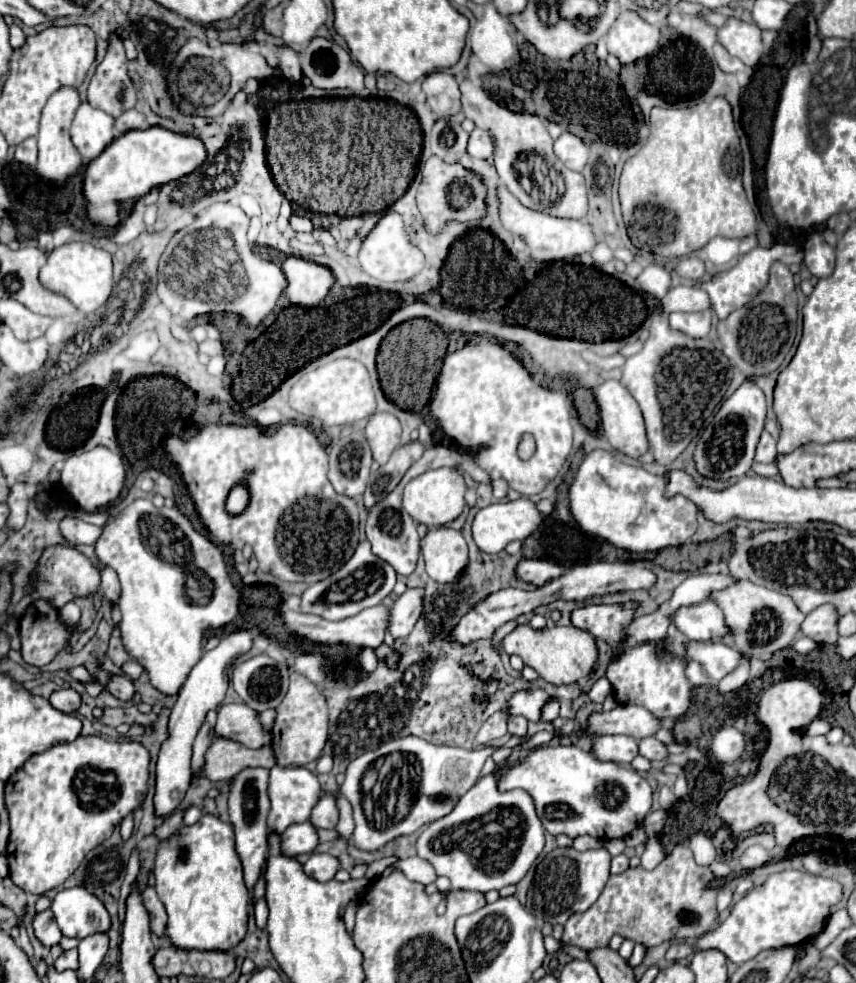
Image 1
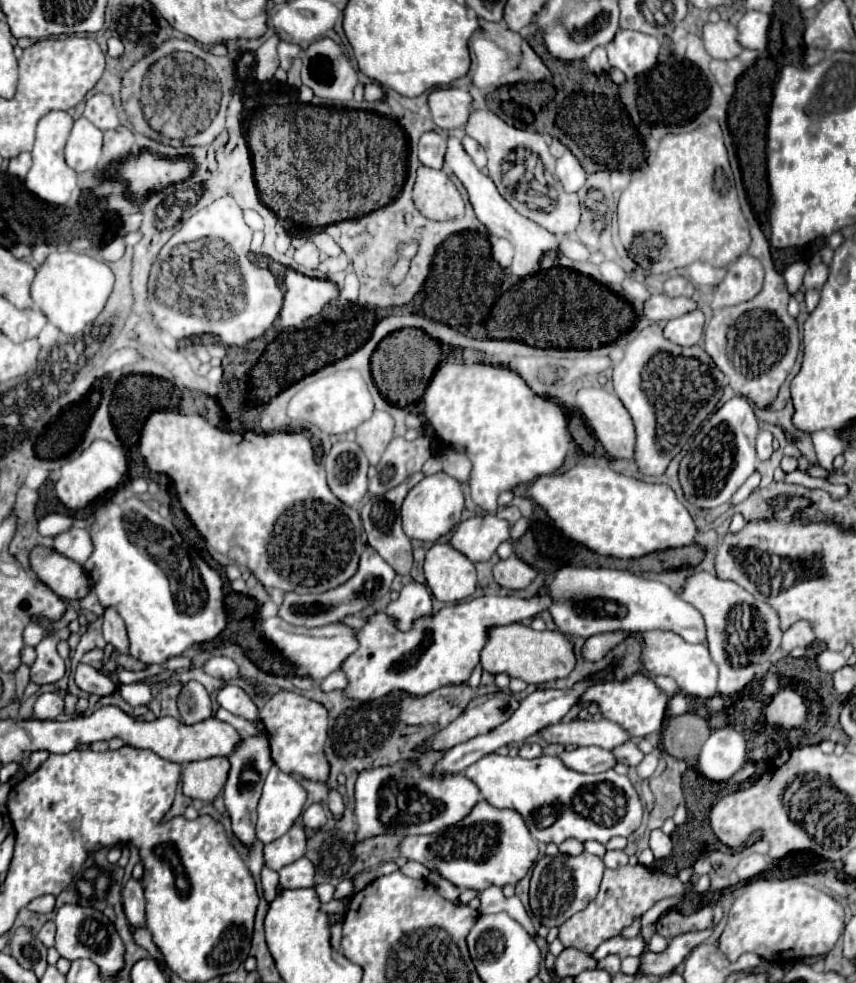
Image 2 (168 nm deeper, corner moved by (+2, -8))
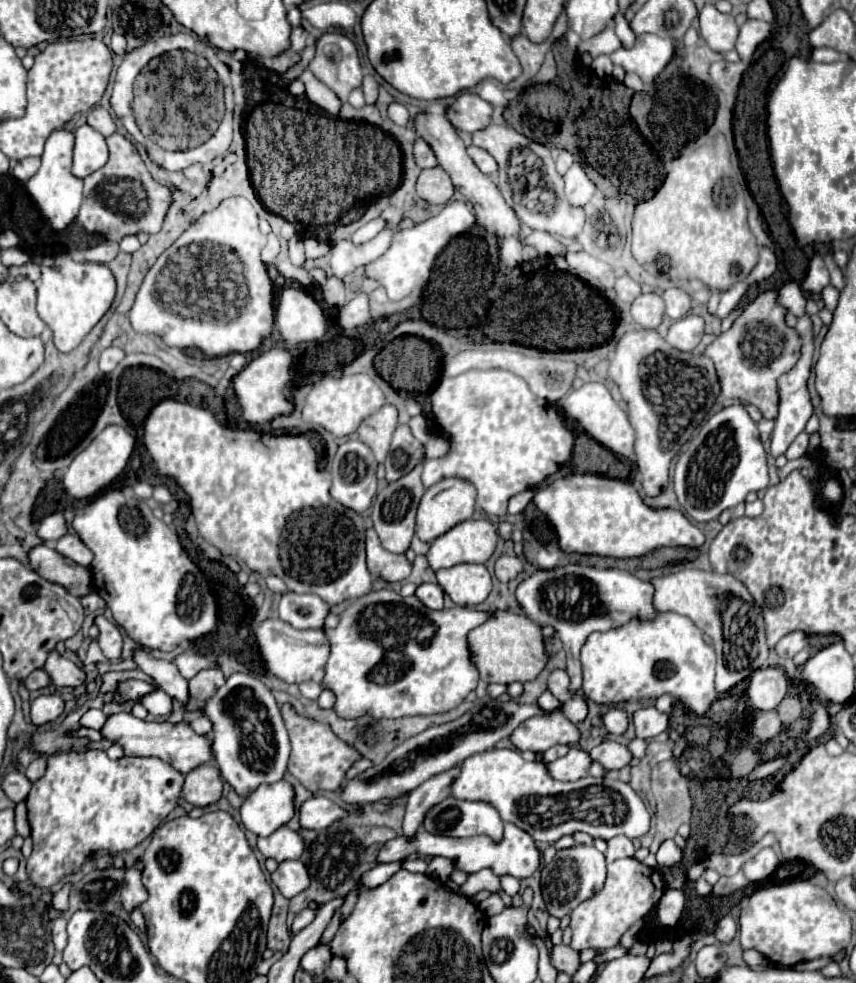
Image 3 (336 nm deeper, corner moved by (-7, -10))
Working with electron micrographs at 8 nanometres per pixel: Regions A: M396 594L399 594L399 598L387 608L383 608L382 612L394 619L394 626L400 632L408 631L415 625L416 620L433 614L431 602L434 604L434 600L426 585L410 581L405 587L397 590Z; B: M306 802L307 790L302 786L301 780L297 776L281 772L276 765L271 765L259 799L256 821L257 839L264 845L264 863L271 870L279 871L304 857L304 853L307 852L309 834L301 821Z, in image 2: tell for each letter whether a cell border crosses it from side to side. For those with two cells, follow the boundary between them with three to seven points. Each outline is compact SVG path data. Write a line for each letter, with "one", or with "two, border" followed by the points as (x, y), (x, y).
A: one
B: two, border (300, 820), (285, 833), (264, 845)

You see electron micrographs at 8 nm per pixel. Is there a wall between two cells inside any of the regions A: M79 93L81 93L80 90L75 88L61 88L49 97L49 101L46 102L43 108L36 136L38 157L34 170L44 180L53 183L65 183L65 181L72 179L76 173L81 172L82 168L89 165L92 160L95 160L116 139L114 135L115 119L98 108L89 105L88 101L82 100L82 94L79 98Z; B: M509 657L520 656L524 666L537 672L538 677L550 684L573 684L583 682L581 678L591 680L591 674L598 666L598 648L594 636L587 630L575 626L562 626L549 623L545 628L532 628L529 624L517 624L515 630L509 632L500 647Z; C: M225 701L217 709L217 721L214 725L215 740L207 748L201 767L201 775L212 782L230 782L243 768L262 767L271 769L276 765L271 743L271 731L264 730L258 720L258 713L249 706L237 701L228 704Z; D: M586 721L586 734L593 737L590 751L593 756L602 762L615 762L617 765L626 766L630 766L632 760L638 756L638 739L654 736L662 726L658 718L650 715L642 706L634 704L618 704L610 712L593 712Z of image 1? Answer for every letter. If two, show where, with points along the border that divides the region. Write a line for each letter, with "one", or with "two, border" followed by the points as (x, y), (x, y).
A: two, border (81, 99), (71, 120), (69, 135), (70, 141), (80, 155), (83, 166)
B: one
C: two, border (215, 739), (232, 739), (252, 748), (268, 746)
D: two, border (593, 737), (604, 734), (624, 734), (637, 739)

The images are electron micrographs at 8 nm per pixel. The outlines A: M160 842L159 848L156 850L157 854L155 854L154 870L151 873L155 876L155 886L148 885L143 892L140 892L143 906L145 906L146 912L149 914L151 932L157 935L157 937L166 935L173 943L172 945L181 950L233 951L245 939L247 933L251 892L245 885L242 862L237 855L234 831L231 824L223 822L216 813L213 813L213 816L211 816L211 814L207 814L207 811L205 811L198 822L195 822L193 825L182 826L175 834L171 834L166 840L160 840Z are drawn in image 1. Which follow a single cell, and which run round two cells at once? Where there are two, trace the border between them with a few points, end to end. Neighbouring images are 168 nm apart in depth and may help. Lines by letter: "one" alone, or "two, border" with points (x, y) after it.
A: two, border (154, 887), (167, 916), (164, 927), (165, 934)

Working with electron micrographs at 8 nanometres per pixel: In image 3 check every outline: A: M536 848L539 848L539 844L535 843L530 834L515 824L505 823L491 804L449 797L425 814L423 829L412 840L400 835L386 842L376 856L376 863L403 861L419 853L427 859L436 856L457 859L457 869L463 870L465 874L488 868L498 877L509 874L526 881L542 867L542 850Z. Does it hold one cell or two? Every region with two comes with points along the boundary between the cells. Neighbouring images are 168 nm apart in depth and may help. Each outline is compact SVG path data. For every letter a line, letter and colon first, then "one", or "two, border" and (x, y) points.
A: two, border (505, 823), (498, 842), (486, 834), (459, 837), (429, 833), (423, 829)

